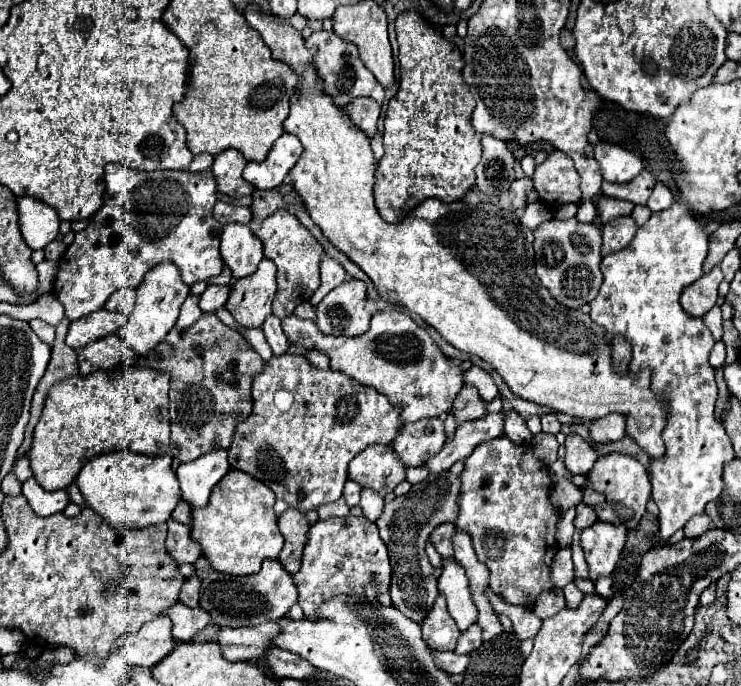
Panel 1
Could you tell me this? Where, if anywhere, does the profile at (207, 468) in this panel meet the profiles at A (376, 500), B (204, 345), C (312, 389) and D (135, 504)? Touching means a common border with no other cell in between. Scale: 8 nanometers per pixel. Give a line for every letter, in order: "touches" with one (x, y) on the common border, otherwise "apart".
A: apart
B: touches (204, 453)
C: touches (227, 460)
D: touches (179, 485)

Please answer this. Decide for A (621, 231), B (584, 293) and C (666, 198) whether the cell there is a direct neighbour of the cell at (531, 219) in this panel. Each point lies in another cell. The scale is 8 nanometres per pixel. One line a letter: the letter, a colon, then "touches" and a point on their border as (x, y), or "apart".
A: apart
B: touches (543, 221)
C: apart

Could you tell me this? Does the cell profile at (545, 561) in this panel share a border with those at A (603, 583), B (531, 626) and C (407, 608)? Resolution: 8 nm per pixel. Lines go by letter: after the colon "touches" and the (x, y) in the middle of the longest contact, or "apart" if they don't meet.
A: apart
B: touches (507, 602)
C: touches (458, 498)

